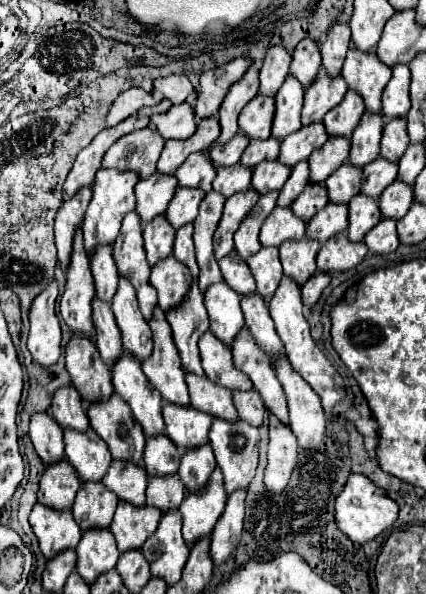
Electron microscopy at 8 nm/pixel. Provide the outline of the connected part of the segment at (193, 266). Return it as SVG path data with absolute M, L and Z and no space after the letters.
M187 224L187 226L183 226L183 228L177 230L175 246L173 246L173 256L189 268L189 272L191 272L193 278L197 278L199 266L195 262L195 250L193 250L193 238L191 238L191 234L193 234L193 224Z

